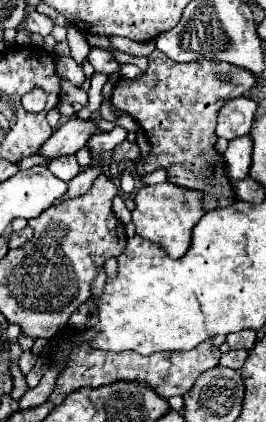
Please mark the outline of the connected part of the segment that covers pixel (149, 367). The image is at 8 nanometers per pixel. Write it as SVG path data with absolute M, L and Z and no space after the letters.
M80 342L76 348L72 348L70 352L70 360L64 368L64 372L58 376L56 380L56 386L50 394L50 402L54 406L58 406L70 392L78 390L78 388L98 388L98 386L104 386L104 384L114 384L118 380L124 380L124 382L144 382L148 384L150 388L154 388L154 392L162 398L170 398L170 396L176 396L176 394L186 394L194 380L208 368L214 368L220 360L220 350L214 348L210 342L204 342L204 344L198 344L196 348L192 350L174 350L174 352L156 352L156 354L150 354L150 356L142 356L142 354L136 354L132 350L124 350L120 354L116 352L106 352L106 350L98 350L98 348L92 348L90 344L84 344Z

